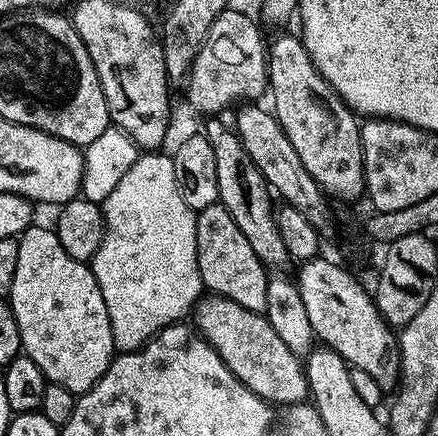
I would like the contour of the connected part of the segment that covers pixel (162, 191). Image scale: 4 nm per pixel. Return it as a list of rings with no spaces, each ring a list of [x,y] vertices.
[[[141,153],[130,172],[118,180],[118,188],[114,188],[102,204],[104,239],[96,255],[90,259],[92,274],[98,280],[98,288],[102,288],[102,300],[106,300],[114,344],[120,352],[138,350],[155,334],[177,325],[183,319],[180,317],[186,312],[188,314],[202,297],[196,243],[197,211],[182,200],[182,192],[174,176],[174,164],[167,153],[162,153]]]

